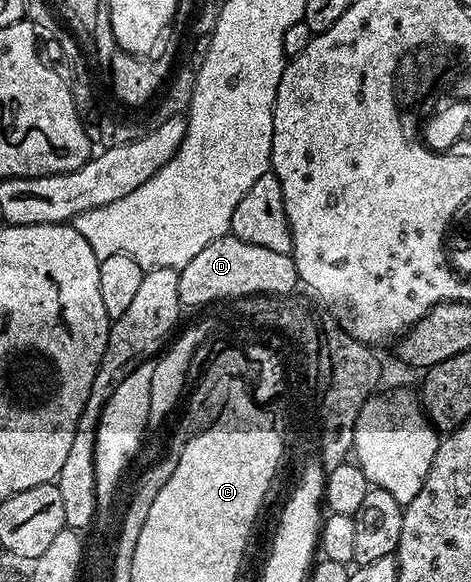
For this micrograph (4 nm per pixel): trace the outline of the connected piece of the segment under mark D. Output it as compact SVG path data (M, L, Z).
M225 236L206 244L190 264L181 266L178 280L178 296L181 307L204 306L207 302L220 302L223 298L235 300L250 298L258 294L279 294L288 296L298 286L296 266L291 254L270 252L270 248L258 248L254 244L246 244L246 240L238 240Z

